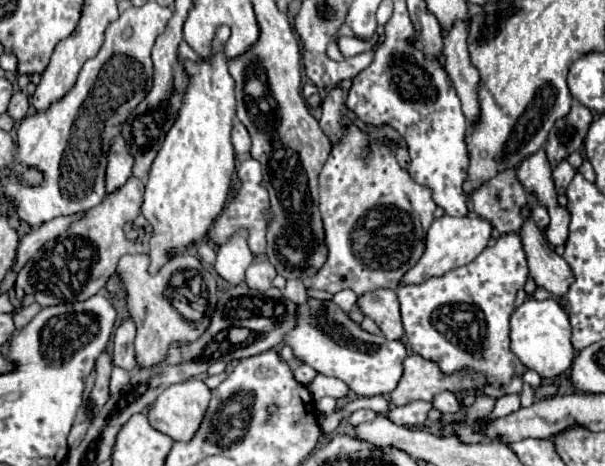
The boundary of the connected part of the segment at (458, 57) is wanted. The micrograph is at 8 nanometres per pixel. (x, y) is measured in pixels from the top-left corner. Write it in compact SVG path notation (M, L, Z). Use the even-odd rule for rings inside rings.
M455 23L451 31L443 31L445 37L445 71L455 85L457 97L463 105L463 115L469 125L479 121L479 71L469 57L467 47L467 27L465 23Z

